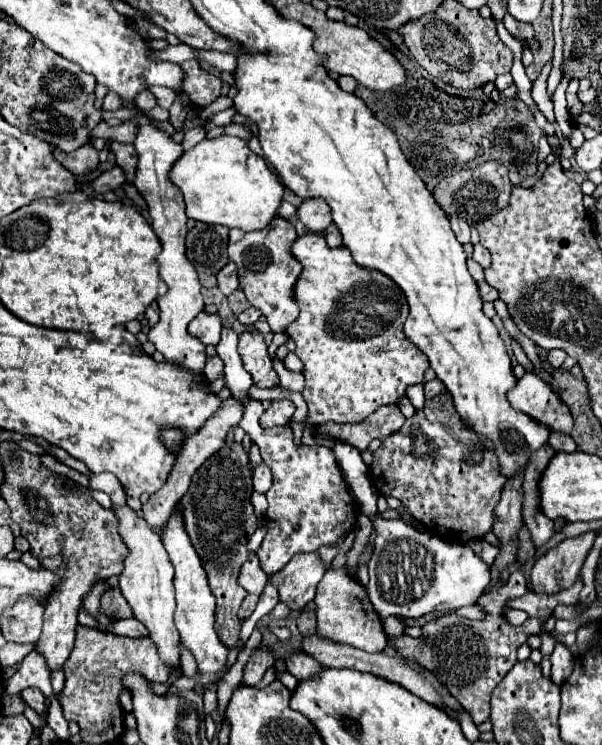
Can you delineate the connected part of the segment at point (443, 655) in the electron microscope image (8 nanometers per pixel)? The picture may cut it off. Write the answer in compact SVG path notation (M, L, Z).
M513 572L507 582L497 582L493 588L483 594L477 606L485 612L483 620L469 620L457 614L441 616L433 622L427 622L421 630L421 638L411 638L407 634L389 636L389 644L397 650L399 656L415 660L419 666L427 668L437 676L437 680L459 700L459 704L471 714L475 724L489 720L491 714L491 692L505 678L505 674L517 662L517 648L531 635L539 635L543 630L552 632L557 618L551 616L545 624L530 617L522 626L513 626L505 618L505 604L513 598L525 594L525 576Z

